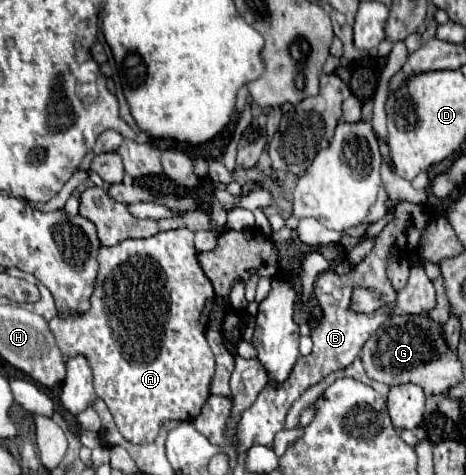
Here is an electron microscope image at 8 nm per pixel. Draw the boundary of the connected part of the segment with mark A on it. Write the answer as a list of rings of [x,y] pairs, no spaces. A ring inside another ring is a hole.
[[[176,228],[158,232],[150,238],[128,238],[110,248],[102,246],[98,262],[98,284],[90,298],[92,310],[80,316],[48,320],[62,352],[62,360],[66,362],[72,356],[84,356],[88,360],[94,374],[96,396],[102,396],[114,422],[120,422],[120,432],[124,436],[136,436],[138,420],[190,422],[200,414],[208,400],[210,380],[214,376],[214,354],[206,342],[214,290],[198,264],[194,232],[188,228]]]

